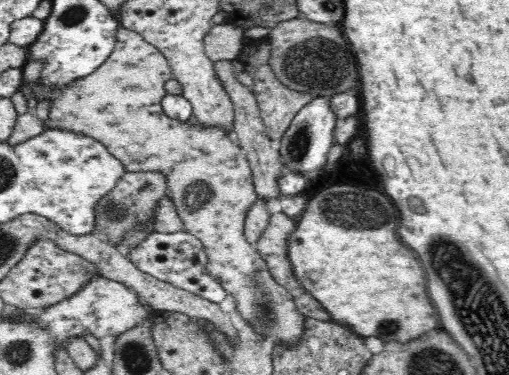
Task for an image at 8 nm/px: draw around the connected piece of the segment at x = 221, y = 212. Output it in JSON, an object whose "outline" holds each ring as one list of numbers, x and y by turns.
{"outline":[[122,28,117,31,117,42,105,62,93,74,77,79,65,88,53,92,32,87,32,97,38,100,52,98,49,119,53,129,70,130,85,134,104,144,116,159,124,164,126,172,162,172,166,176,167,195,174,201,185,231,196,237,207,250,207,270,219,284,234,296,237,312,253,327,258,335,275,336,280,343,294,345,304,329,304,315,296,309,290,292,275,282,259,252,245,240,245,217,257,200,253,176,242,147,220,126,191,125,178,122,164,113,162,101,167,93,166,81,173,77,164,54,148,43,139,33]]}

